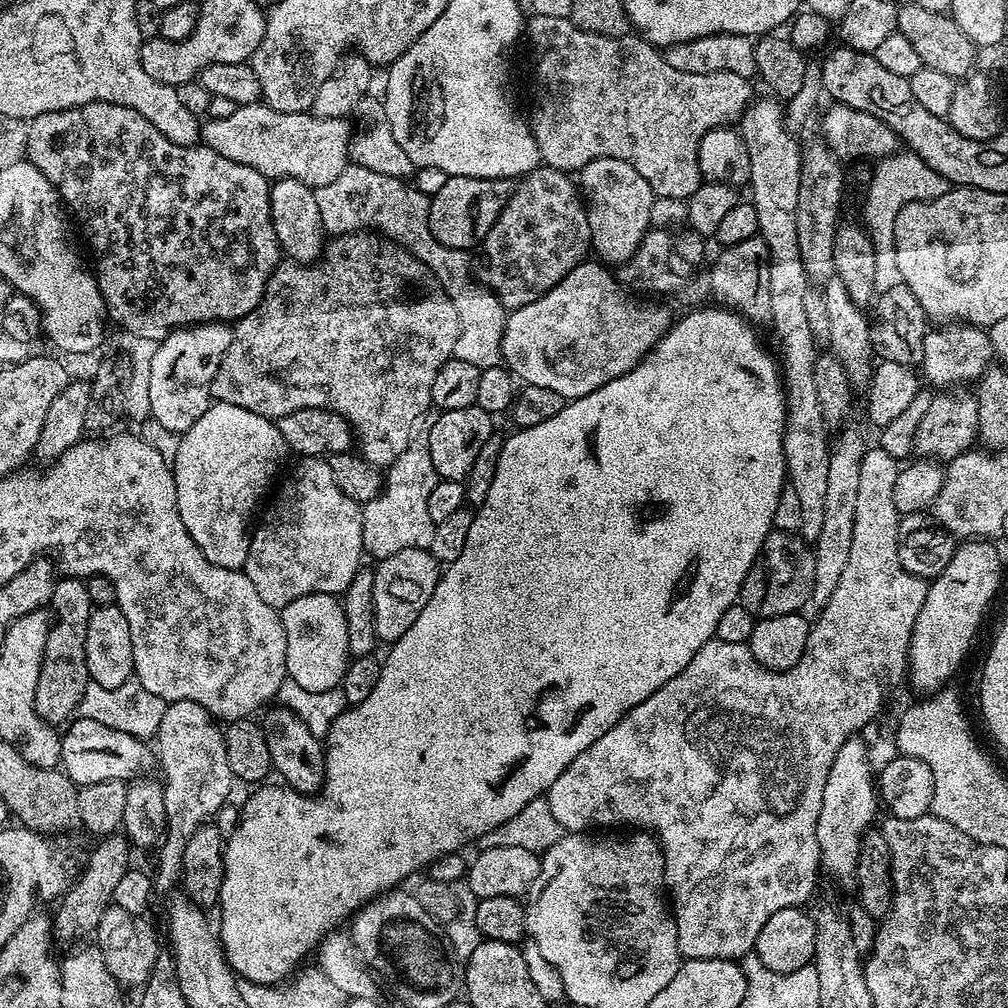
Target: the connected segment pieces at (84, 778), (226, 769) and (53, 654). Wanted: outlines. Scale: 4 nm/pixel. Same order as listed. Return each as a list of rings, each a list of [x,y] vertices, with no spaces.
[[[73,719],[63,729],[60,741],[60,764],[62,771],[78,786],[106,782],[107,780],[131,781],[141,775],[140,768],[148,764],[148,747],[143,740],[137,740],[122,730],[110,730],[102,722]]]
[[[189,700],[171,701],[163,712],[162,723],[156,735],[158,742],[158,758],[164,770],[162,775],[164,794],[166,803],[167,826],[165,828],[164,839],[157,847],[156,872],[152,874],[153,889],[159,892],[166,892],[179,883],[183,873],[184,863],[182,855],[185,853],[186,844],[194,830],[200,828],[203,823],[207,823],[227,800],[234,777],[230,770],[230,764],[226,757],[226,746],[223,729],[209,712],[198,706],[196,702]]]
[[[60,578],[50,605],[54,617],[46,638],[44,666],[38,678],[36,709],[41,718],[53,726],[64,726],[77,715],[82,694],[90,683],[86,670],[86,626],[94,605],[90,602],[90,590],[80,578]]]

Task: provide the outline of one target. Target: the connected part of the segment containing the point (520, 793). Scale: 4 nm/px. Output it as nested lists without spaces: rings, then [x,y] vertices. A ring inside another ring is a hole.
[[[723,306],[704,307],[693,307],[686,311],[688,313],[681,320],[679,317],[672,327],[664,333],[664,337],[644,355],[644,359],[638,362],[638,366],[634,366],[626,374],[606,382],[606,386],[602,386],[590,394],[567,401],[564,408],[558,410],[558,414],[554,414],[554,418],[549,418],[548,421],[542,422],[538,426],[516,428],[513,431],[513,436],[510,438],[508,436],[503,441],[501,454],[498,456],[497,469],[494,471],[493,481],[490,482],[489,494],[486,495],[486,500],[475,509],[470,522],[470,530],[466,533],[466,546],[462,546],[462,554],[458,554],[458,558],[454,558],[454,562],[443,569],[440,581],[434,586],[434,594],[430,594],[430,602],[426,602],[426,606],[422,606],[422,614],[418,614],[418,618],[414,618],[414,626],[410,626],[410,630],[406,630],[406,634],[402,634],[402,638],[391,641],[389,648],[392,649],[389,650],[388,657],[383,657],[380,666],[378,686],[374,686],[374,691],[366,697],[366,702],[345,707],[342,715],[330,726],[326,737],[326,747],[323,749],[324,787],[320,789],[318,794],[305,794],[296,792],[280,782],[275,782],[276,784],[268,782],[257,787],[253,791],[257,792],[245,802],[244,817],[241,818],[240,825],[233,830],[232,837],[230,835],[227,837],[224,846],[224,881],[218,901],[220,943],[224,945],[224,957],[227,958],[228,965],[239,977],[250,980],[253,984],[267,984],[269,986],[287,981],[297,971],[296,963],[303,956],[311,957],[320,941],[325,936],[335,933],[344,919],[347,921],[349,918],[355,917],[361,909],[371,904],[373,900],[383,896],[385,892],[393,891],[397,886],[403,885],[400,883],[407,876],[414,875],[419,868],[420,871],[427,869],[428,865],[433,864],[438,858],[448,856],[451,852],[464,850],[464,847],[471,840],[472,843],[479,841],[483,833],[506,823],[510,818],[514,818],[532,799],[543,797],[547,793],[548,787],[554,782],[554,778],[558,778],[558,774],[562,774],[562,770],[566,770],[566,766],[574,758],[578,758],[578,754],[582,754],[591,744],[598,742],[598,738],[602,738],[602,734],[606,734],[606,730],[610,730],[625,714],[634,710],[634,706],[646,702],[646,698],[650,698],[650,694],[654,694],[659,688],[666,686],[666,682],[670,682],[670,678],[674,678],[683,668],[690,666],[690,658],[694,658],[694,654],[698,654],[698,650],[702,646],[706,646],[708,640],[715,637],[718,618],[722,618],[722,614],[726,614],[726,610],[730,610],[730,606],[739,601],[742,582],[746,578],[750,566],[755,562],[756,555],[760,553],[764,539],[769,532],[773,531],[774,510],[778,510],[778,498],[784,493],[786,487],[786,469],[784,467],[786,401],[784,399],[782,369],[777,357],[773,353],[771,356],[764,349],[763,342],[756,337],[757,329],[743,316],[739,316],[737,312],[732,312],[729,308]]]

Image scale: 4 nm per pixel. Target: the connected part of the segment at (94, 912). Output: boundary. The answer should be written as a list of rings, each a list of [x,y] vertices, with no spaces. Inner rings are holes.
[[[109,834],[95,841],[96,849],[88,856],[88,865],[80,877],[71,881],[70,887],[63,896],[59,897],[60,909],[52,916],[52,934],[57,941],[68,944],[79,936],[95,933],[98,922],[102,922],[102,914],[113,903],[112,895],[118,888],[122,874],[130,870],[128,852],[130,845],[128,837],[123,834]]]

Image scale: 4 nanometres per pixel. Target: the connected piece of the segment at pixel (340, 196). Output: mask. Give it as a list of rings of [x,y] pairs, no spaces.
[[[349,162],[344,167],[342,174],[338,174],[338,178],[334,178],[334,182],[326,182],[326,186],[315,189],[315,193],[318,214],[322,218],[322,226],[329,237],[345,236],[347,232],[375,230],[387,236],[388,239],[396,241],[410,254],[414,254],[414,258],[418,258],[438,277],[450,302],[454,302],[454,310],[458,310],[460,329],[458,330],[458,342],[454,342],[452,351],[455,359],[462,362],[474,362],[474,366],[478,366],[480,369],[501,363],[500,336],[504,332],[505,309],[500,307],[498,297],[492,295],[490,289],[484,287],[483,283],[474,275],[472,264],[468,261],[469,253],[463,248],[446,246],[442,242],[438,242],[438,238],[434,238],[428,225],[429,196],[420,192],[407,179],[387,177],[386,174],[368,170],[366,166],[353,162]]]

